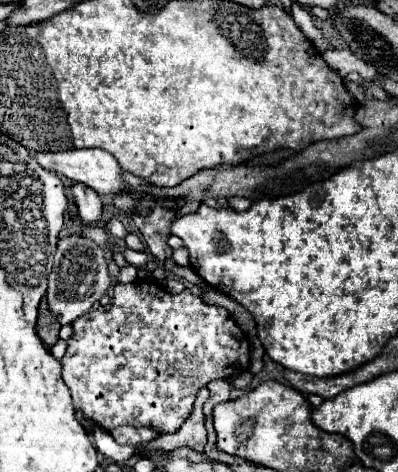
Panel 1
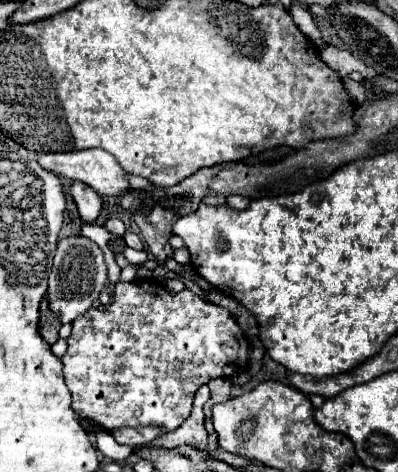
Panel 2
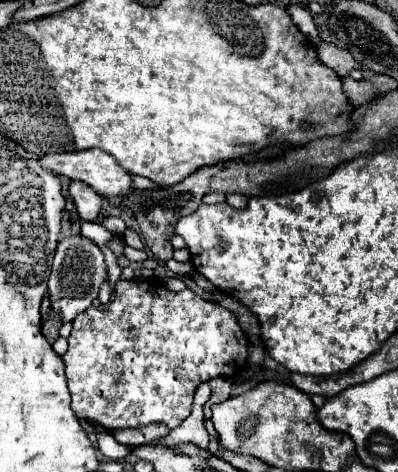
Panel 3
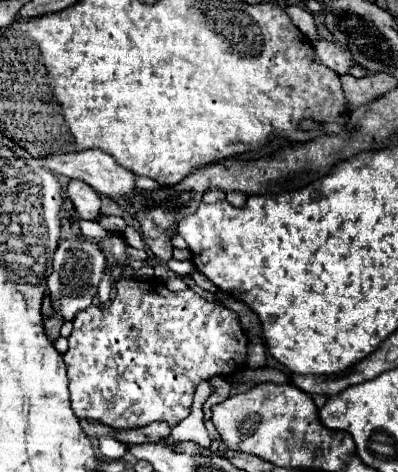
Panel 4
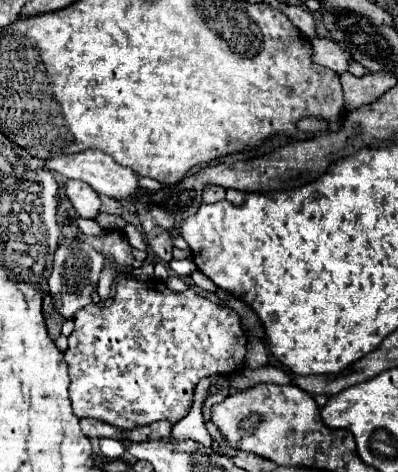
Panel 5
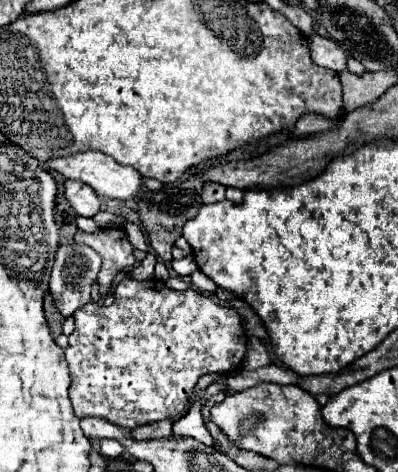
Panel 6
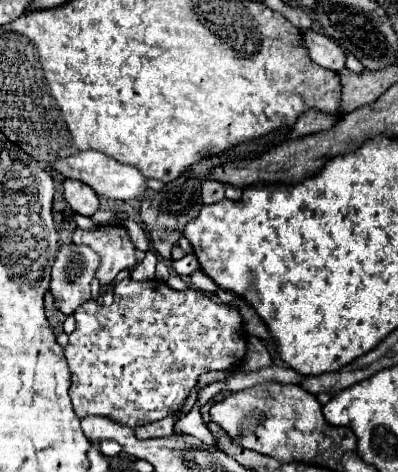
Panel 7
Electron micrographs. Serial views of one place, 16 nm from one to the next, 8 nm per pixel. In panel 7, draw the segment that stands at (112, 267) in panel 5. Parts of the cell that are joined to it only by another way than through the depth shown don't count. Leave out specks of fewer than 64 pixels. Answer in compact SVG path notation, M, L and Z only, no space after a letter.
M122 224L96 226L94 230L76 228L72 240L74 244L86 244L98 252L100 266L96 270L96 278L100 284L110 284L120 270L136 264L136 247Z

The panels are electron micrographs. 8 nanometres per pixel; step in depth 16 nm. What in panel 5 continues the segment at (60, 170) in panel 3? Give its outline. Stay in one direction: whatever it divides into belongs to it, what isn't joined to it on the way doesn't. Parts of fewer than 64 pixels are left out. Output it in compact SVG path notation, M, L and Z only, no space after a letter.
M86 150L86 152L78 152L78 154L68 154L68 156L56 156L44 162L44 166L48 170L54 170L66 178L74 178L74 180L82 180L88 186L92 186L100 196L108 196L108 198L116 198L116 200L128 200L134 198L140 190L140 176L138 172L132 172L132 168L124 168L122 164L116 164L116 160L100 150Z

